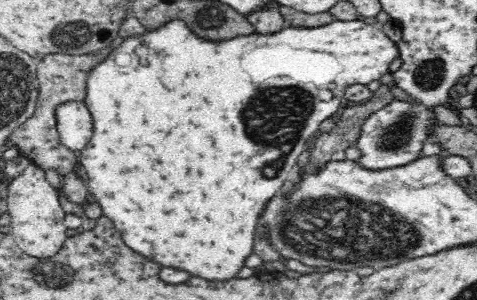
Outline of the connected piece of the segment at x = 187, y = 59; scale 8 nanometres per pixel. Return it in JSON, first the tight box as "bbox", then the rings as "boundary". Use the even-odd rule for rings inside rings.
{"bbox":[79,18,399,281],"boundary":[[[174,18],[153,30],[125,37],[119,46],[110,49],[111,52],[86,74],[86,91],[82,101],[92,116],[93,138],[80,150],[79,162],[89,179],[88,192],[103,209],[103,215],[117,228],[126,246],[154,262],[159,262],[162,267],[173,266],[177,270],[181,268],[192,277],[211,281],[235,278],[238,271],[245,266],[245,258],[249,258],[252,253],[257,230],[255,226],[259,222],[257,216],[263,204],[289,181],[289,174],[297,164],[299,154],[317,132],[319,124],[336,112],[338,100],[345,96],[345,90],[354,84],[367,85],[379,80],[380,76],[389,71],[389,64],[393,59],[399,56],[396,43],[379,26],[363,23],[359,19],[349,22],[332,20],[316,27],[283,27],[270,33],[253,31],[216,41],[195,34],[185,21]]]}

